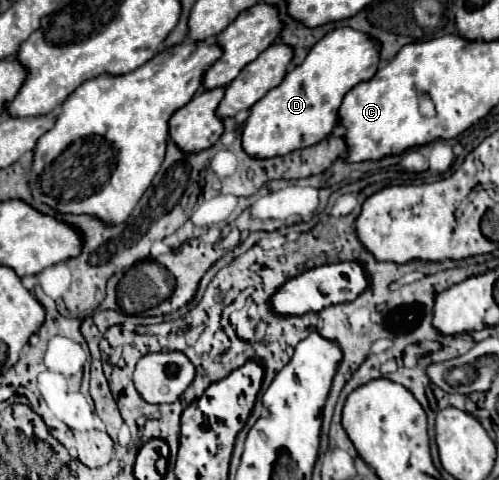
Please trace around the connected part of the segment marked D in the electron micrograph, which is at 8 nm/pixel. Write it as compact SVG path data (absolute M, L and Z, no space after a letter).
M349 28L329 32L309 50L303 64L287 72L279 86L251 106L241 134L243 150L251 158L275 158L321 142L337 126L337 110L343 96L359 82L371 80L377 64L377 46L365 34Z

